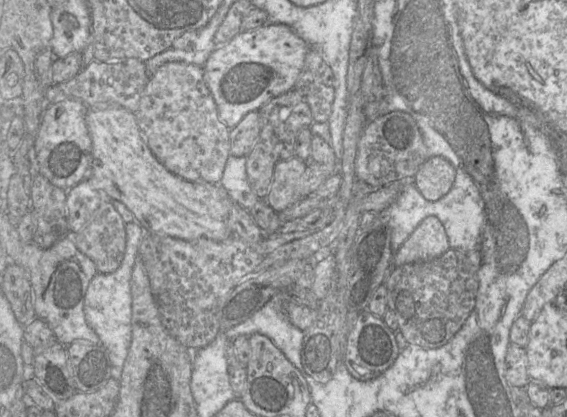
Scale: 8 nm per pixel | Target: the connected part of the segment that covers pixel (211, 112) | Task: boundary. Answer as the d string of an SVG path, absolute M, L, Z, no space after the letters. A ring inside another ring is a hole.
M183 62L161 65L149 78L134 114L148 147L170 172L188 181L220 184L230 155L230 129L218 114L213 95L204 80L203 67Z

